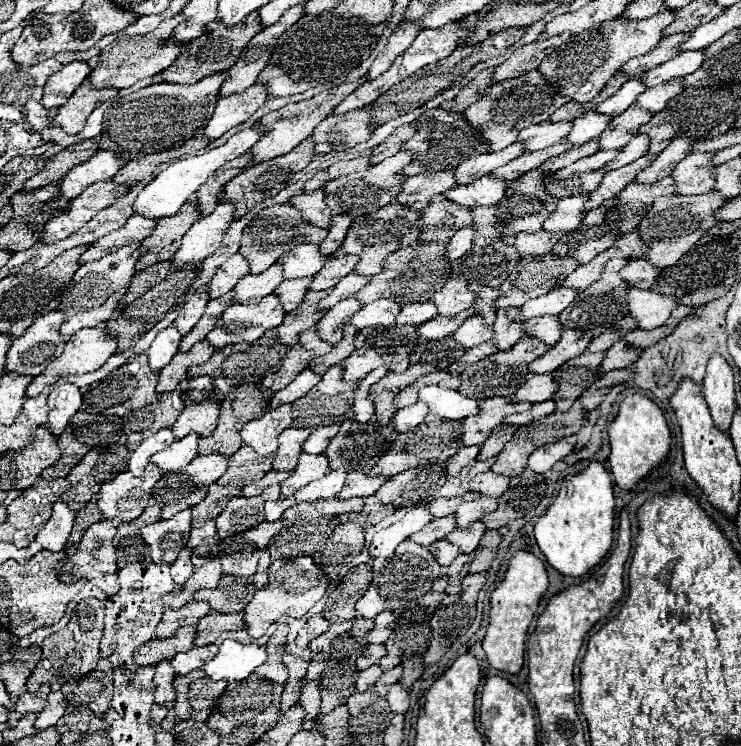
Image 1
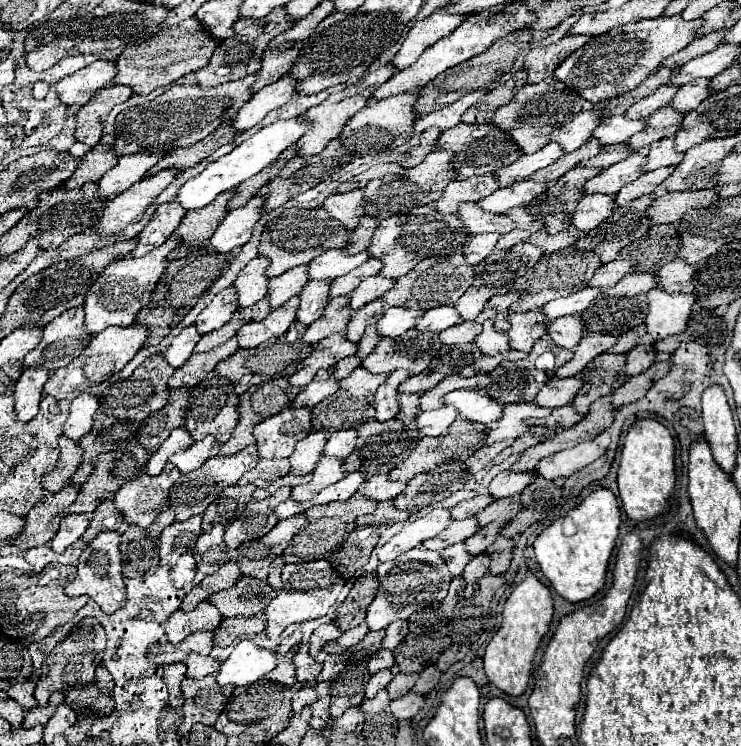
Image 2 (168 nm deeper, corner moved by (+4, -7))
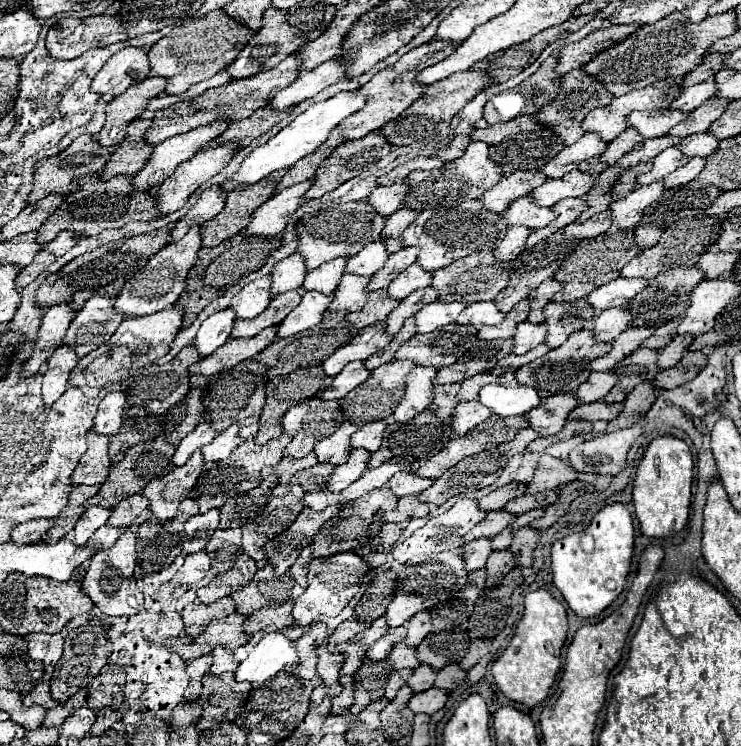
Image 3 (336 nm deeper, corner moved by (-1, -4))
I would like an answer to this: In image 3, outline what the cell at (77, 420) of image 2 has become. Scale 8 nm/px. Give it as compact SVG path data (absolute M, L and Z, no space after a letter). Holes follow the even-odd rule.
M107 393L95 417L95 433L115 435L123 423L127 397L123 393Z

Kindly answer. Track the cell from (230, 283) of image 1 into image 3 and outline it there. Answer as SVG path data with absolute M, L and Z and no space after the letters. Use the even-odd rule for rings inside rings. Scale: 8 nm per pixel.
M301 253L287 257L285 261L277 263L271 273L273 295L279 295L279 293L285 293L291 289L299 289L303 285L305 277L307 277L305 257L301 257Z

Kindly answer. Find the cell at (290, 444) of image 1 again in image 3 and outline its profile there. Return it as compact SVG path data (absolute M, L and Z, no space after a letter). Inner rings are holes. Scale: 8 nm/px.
M343 423L331 437L325 437L321 439L317 445L315 445L315 455L317 459L323 463L323 461L329 461L333 465L341 465L349 459L349 453L353 451L351 447L351 435L361 429L361 425L353 425L353 423Z

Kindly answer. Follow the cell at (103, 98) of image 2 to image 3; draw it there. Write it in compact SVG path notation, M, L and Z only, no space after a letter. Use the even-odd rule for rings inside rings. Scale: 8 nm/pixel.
M149 77L113 99L107 105L107 123L99 133L99 143L105 147L121 145L121 141L125 139L127 125L143 115L151 99L165 93L165 85L167 81L163 77Z

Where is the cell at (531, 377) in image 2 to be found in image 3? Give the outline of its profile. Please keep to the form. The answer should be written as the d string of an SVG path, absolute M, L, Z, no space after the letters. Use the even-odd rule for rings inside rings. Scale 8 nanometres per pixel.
M581 329L577 333L573 333L565 345L549 351L545 357L517 369L517 381L521 385L529 385L529 387L535 387L539 389L539 393L543 397L549 397L549 395L557 395L557 393L575 393L577 391L577 385L585 383L589 379L589 369L585 369L585 365L589 365L589 361L597 359L597 357L603 357L605 353L609 353L611 349L611 343L601 343L601 341L595 341L593 337L593 331L589 329Z

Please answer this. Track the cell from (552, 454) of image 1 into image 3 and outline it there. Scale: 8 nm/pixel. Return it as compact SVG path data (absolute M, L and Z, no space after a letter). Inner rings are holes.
M633 425L615 433L595 435L573 449L573 453L569 455L569 463L581 473L617 475L627 469L627 453L641 433L643 427Z

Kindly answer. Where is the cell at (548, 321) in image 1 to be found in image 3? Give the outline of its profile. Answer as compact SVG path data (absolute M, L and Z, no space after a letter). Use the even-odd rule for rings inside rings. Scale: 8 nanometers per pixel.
M605 309L593 319L593 333L597 341L613 341L619 333L633 327L633 315L625 309Z

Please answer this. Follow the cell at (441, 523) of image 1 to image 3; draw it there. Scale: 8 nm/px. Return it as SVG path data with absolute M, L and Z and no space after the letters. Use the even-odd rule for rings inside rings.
M491 511L485 521L475 525L473 531L469 531L465 535L465 541L473 541L473 539L479 539L479 537L493 537L493 535L501 533L513 521L515 521L515 515L509 513L509 511Z

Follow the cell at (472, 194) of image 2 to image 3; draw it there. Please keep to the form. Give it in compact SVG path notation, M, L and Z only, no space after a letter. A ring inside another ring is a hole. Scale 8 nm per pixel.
M515 171L511 175L505 175L505 179L497 187L485 191L481 201L485 209L493 213L503 213L509 203L525 197L527 193L531 193L531 189L543 185L545 179L547 177L541 171Z

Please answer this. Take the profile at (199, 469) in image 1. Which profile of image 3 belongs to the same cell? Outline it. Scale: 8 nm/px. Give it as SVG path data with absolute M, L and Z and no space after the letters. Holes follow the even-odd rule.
M287 435L273 439L273 441L267 441L265 445L257 445L253 439L245 439L243 445L239 445L229 459L205 465L205 471L199 475L197 485L193 487L193 499L199 503L201 513L207 513L213 507L221 507L227 499L243 495L243 493L259 487L259 483L263 481L261 469L275 467L277 463L281 463L281 459L285 457L285 447L289 445L289 441L291 439Z

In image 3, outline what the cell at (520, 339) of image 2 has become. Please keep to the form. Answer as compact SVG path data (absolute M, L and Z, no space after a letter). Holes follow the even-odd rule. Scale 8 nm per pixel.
M583 299L573 303L551 303L545 307L545 325L547 325L547 339L545 343L555 349L561 347L571 333L581 331L593 321L599 311L591 309L591 305Z

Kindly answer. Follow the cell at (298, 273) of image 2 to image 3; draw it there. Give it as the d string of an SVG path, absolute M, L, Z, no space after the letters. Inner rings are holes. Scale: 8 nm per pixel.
M347 257L345 259L333 259L325 265L321 265L319 269L309 271L303 289L317 289L321 293L331 295L333 289L337 289L337 281L341 281L341 277L345 275L345 265L347 265Z

